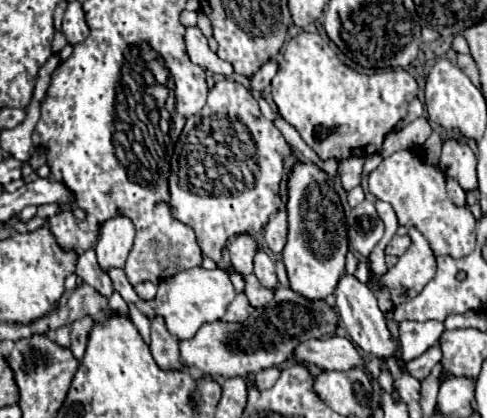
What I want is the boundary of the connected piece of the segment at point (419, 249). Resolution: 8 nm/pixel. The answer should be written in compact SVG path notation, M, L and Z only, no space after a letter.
M415 227L409 229L409 237L413 241L411 247L391 269L387 269L387 273L375 275L373 271L369 271L369 289L373 293L387 289L393 305L415 299L437 271L435 255L425 237Z

